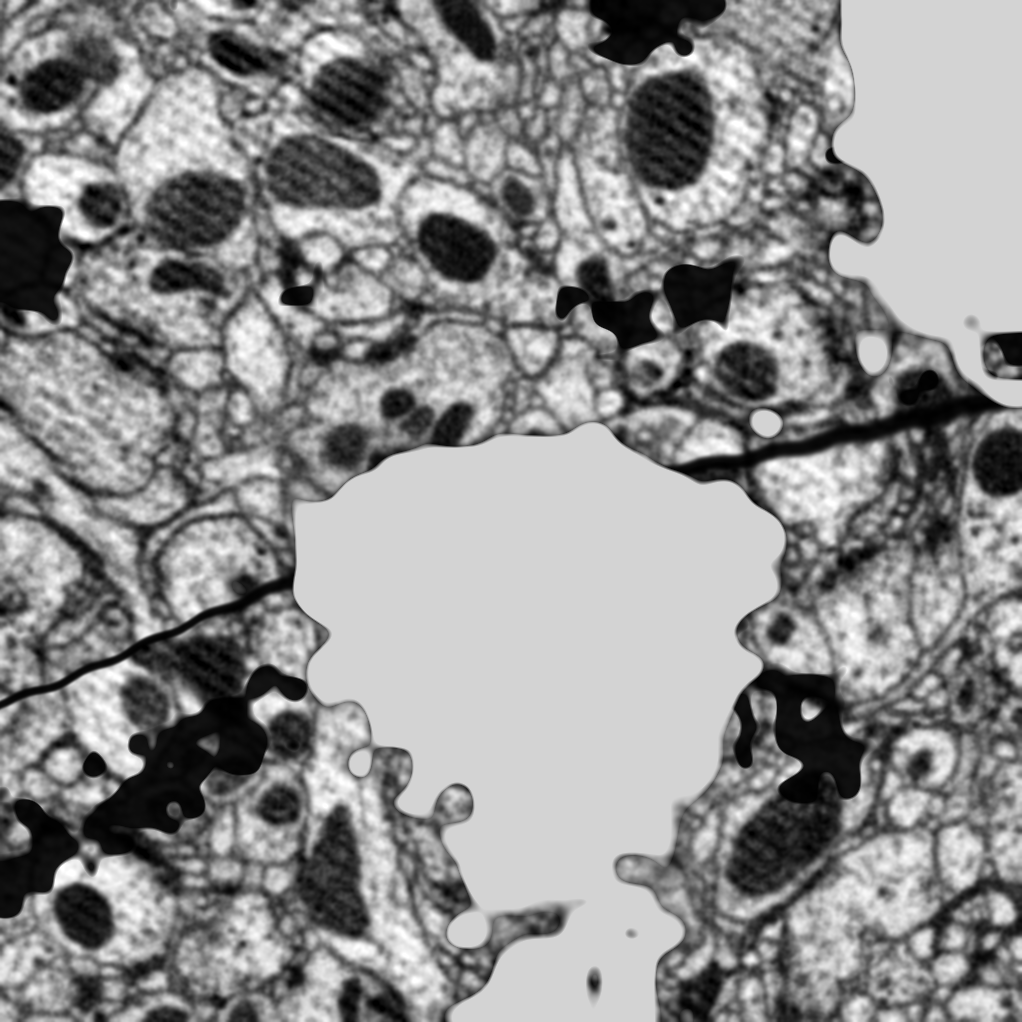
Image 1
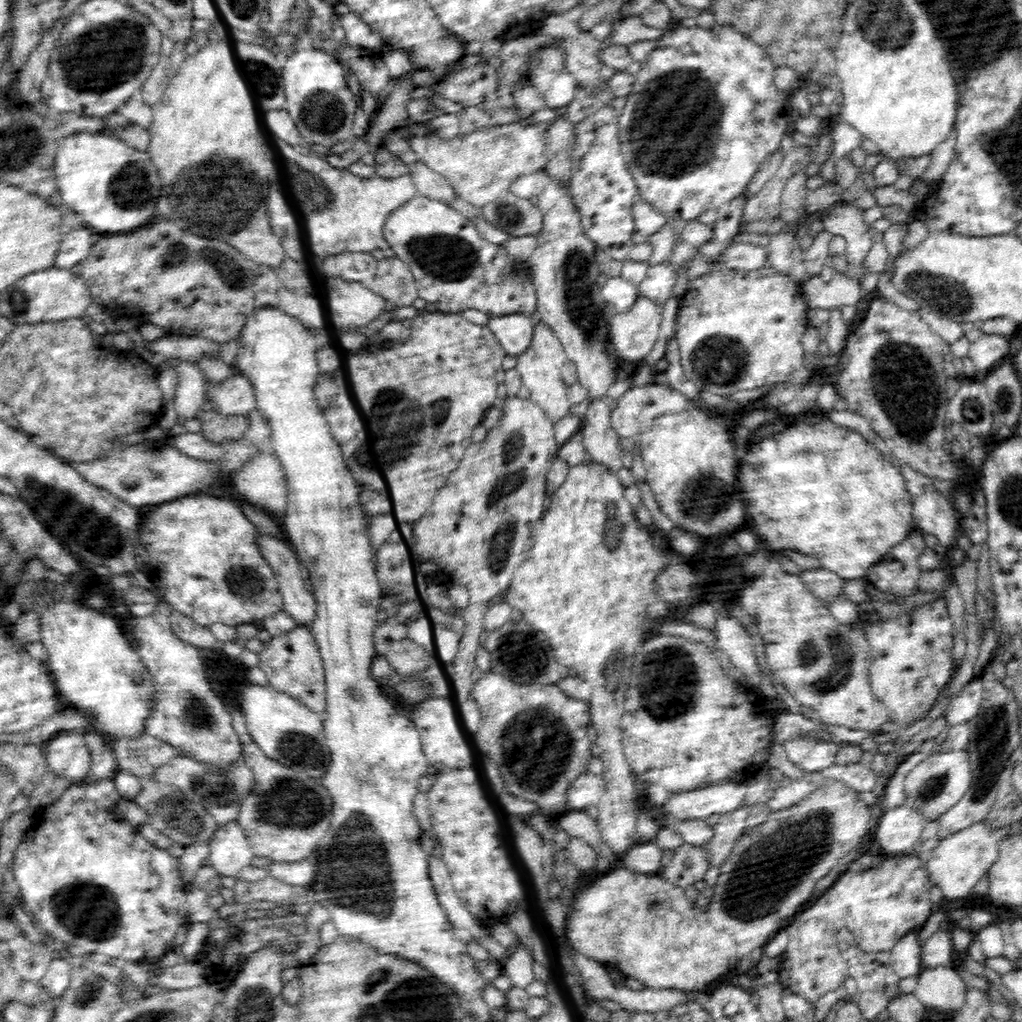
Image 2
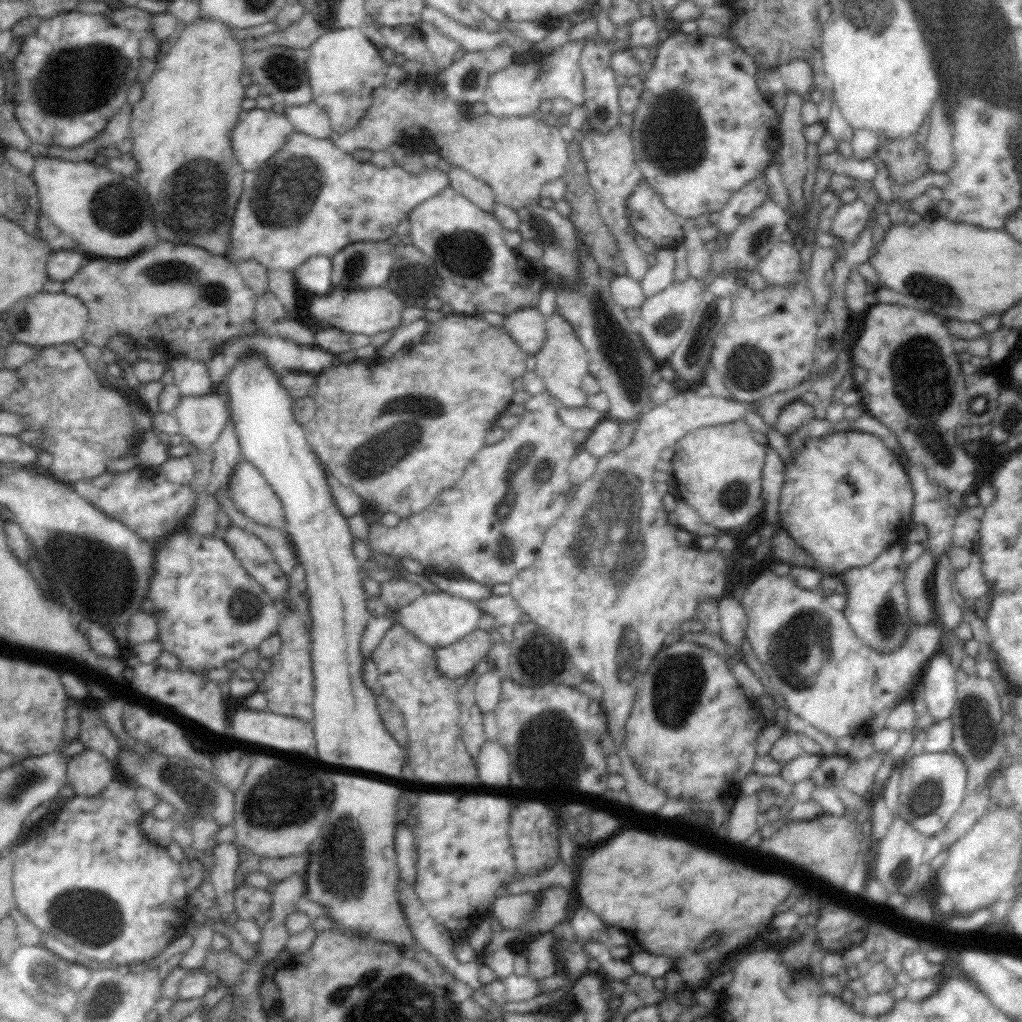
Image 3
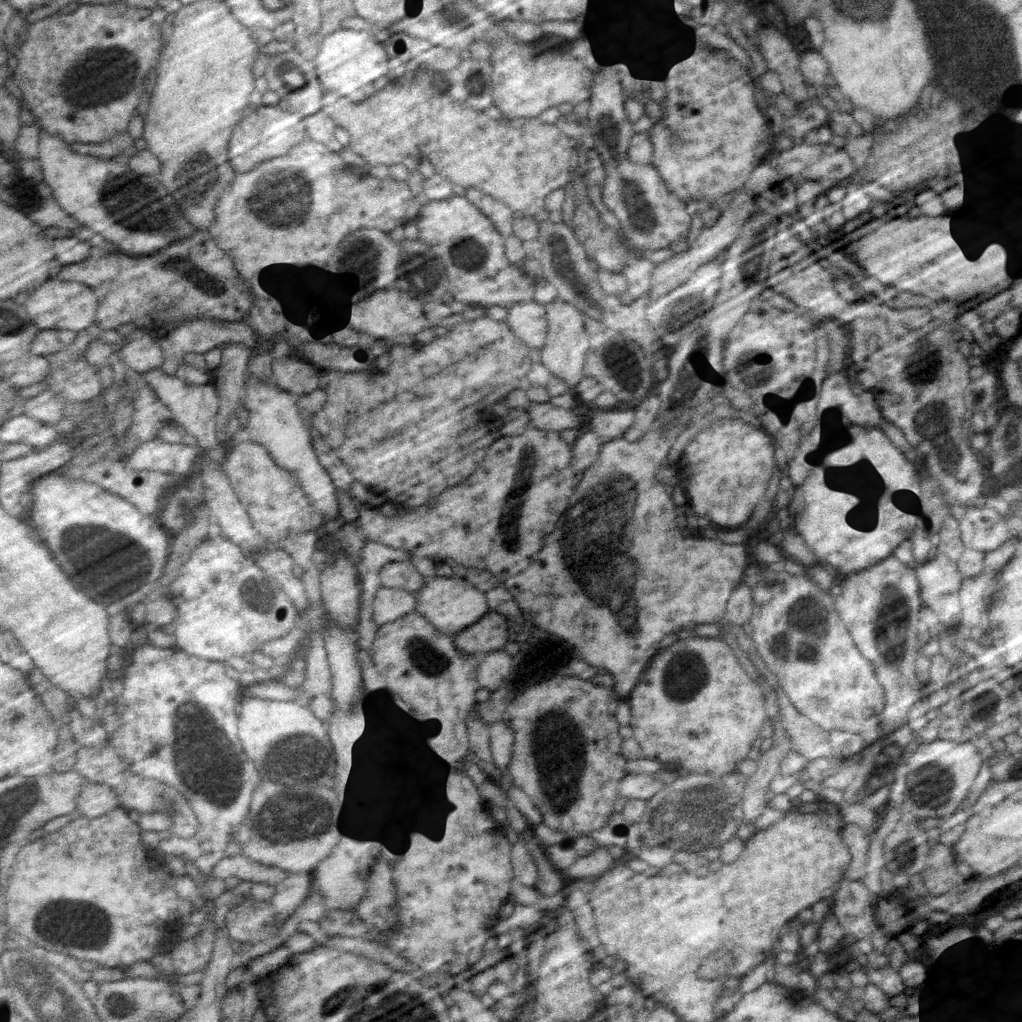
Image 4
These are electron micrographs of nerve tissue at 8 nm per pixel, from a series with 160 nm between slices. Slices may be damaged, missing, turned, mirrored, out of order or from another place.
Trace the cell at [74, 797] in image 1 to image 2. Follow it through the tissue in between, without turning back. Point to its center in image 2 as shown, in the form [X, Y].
[103, 764]

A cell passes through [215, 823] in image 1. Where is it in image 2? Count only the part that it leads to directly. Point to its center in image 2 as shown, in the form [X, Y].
[229, 852]

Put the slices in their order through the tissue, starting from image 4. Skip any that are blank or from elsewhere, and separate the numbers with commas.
4, 3, 2, 1

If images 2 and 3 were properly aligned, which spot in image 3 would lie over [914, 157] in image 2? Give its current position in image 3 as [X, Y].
[902, 151]

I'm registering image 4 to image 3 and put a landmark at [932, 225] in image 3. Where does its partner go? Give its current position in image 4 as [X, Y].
[933, 222]

